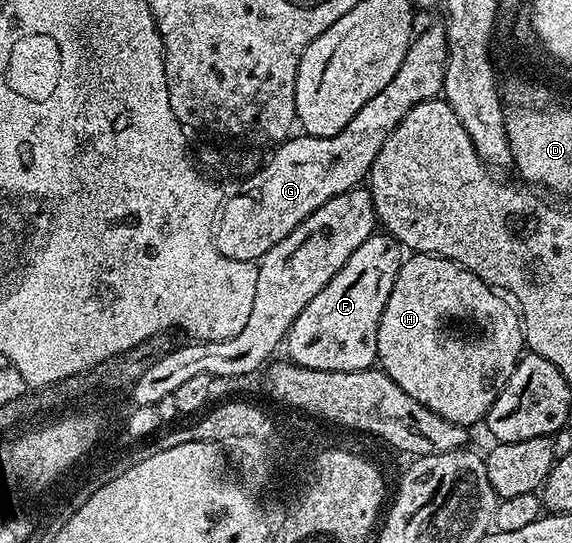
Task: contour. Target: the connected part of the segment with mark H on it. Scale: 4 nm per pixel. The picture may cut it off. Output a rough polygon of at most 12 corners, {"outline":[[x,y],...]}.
{"outline":[[409,255],[379,367],[449,424],[481,423],[526,348],[517,309]]}

